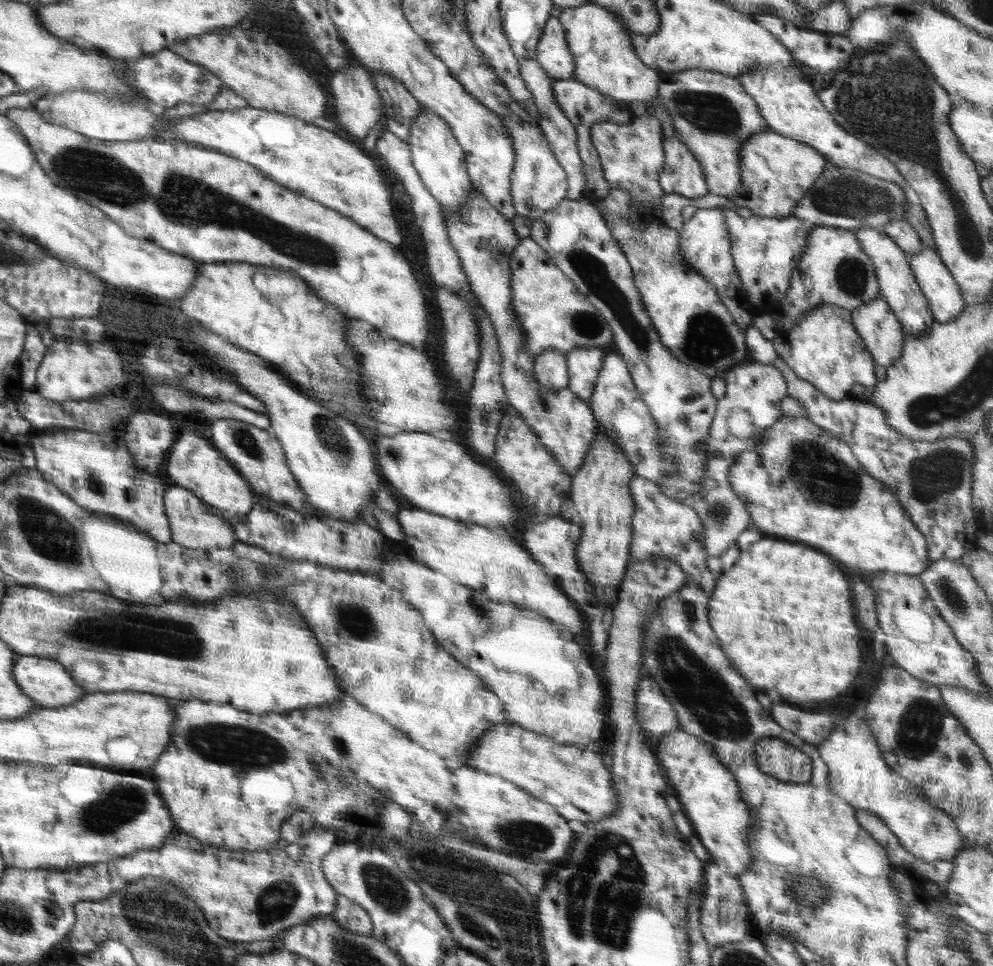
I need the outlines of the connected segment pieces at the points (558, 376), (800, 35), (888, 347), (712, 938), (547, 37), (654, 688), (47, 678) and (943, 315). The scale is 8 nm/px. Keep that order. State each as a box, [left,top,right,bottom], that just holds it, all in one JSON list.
[[535,348,568,390],[753,14,854,74],[851,296,904,368],[700,862,748,947],[536,17,575,79],[635,677,681,739],[14,655,88,707],[909,246,966,323]]

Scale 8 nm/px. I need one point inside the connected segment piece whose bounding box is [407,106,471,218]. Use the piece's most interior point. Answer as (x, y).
(439, 160)

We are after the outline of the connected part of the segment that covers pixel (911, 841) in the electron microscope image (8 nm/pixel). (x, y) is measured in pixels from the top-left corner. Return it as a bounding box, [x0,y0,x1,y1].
[816,714,964,862]

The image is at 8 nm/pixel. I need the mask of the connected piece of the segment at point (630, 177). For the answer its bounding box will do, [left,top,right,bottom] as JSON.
[591,115,665,204]

